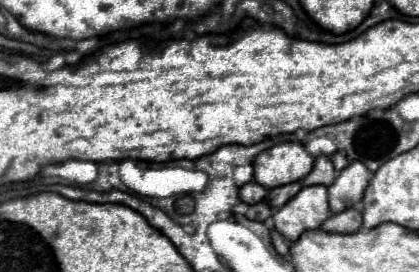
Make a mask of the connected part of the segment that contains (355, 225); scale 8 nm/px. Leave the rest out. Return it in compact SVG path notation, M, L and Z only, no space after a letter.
M345 209L343 213L329 217L321 229L327 233L357 233L361 229L361 211Z

